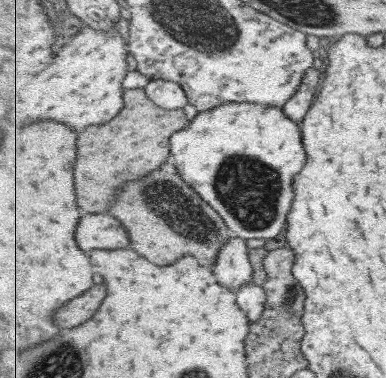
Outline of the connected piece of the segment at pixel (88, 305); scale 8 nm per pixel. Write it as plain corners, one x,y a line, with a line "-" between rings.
95,285
93,291
87,291
83,297
73,299
73,303
61,307
61,311
57,311
57,325
67,327
67,329
75,329
83,323
87,323
97,309
101,307
101,303
107,297
107,285

